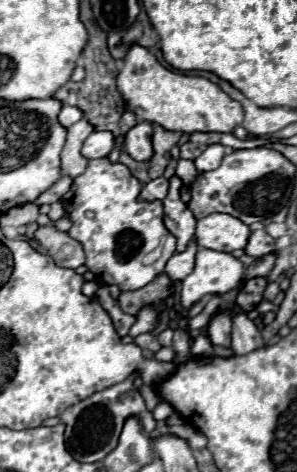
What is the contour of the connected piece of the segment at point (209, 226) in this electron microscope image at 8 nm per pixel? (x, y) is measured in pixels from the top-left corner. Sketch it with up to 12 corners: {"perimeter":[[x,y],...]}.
{"perimeter":[[230,214],[196,222],[202,248],[234,252],[244,248],[250,228]]}

